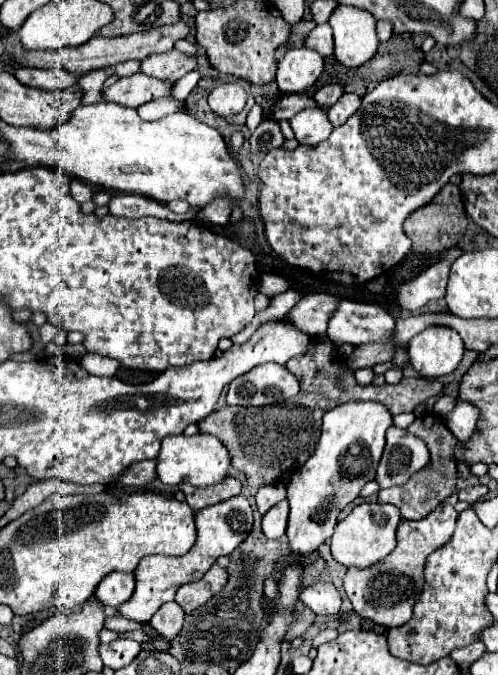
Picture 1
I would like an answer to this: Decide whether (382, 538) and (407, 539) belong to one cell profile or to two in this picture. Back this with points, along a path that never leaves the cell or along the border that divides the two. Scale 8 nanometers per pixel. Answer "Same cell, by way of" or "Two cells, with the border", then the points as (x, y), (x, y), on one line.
Two cells, with the border (348, 568), (353, 566), (359, 568), (371, 567), (374, 563), (379, 563), (384, 557), (391, 555), (397, 545), (397, 528), (403, 520)

